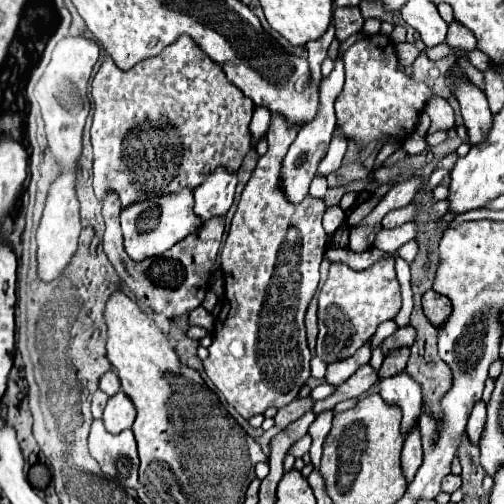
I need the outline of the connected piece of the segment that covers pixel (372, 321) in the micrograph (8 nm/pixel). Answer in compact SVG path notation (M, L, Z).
M385 258L375 266L353 272L341 262L333 262L329 278L319 292L319 334L317 334L317 356L331 364L353 356L385 320L391 320L401 308L401 290L395 276L395 260Z

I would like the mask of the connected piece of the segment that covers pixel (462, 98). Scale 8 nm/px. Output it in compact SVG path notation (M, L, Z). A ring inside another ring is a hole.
M449 74L449 88L461 104L461 114L465 120L469 144L471 146L481 144L481 140L485 140L485 136L489 134L493 122L493 114L489 110L485 94L469 80L457 80L451 74Z

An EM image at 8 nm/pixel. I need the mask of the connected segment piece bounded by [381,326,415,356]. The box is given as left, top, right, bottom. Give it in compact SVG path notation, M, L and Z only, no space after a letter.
M405 326L405 328L397 328L389 338L383 340L381 348L383 348L383 356L387 356L389 352L393 350L399 350L399 348L409 348L415 340L415 330L411 326Z

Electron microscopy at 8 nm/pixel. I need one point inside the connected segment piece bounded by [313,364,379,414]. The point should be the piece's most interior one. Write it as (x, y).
(364, 378)

